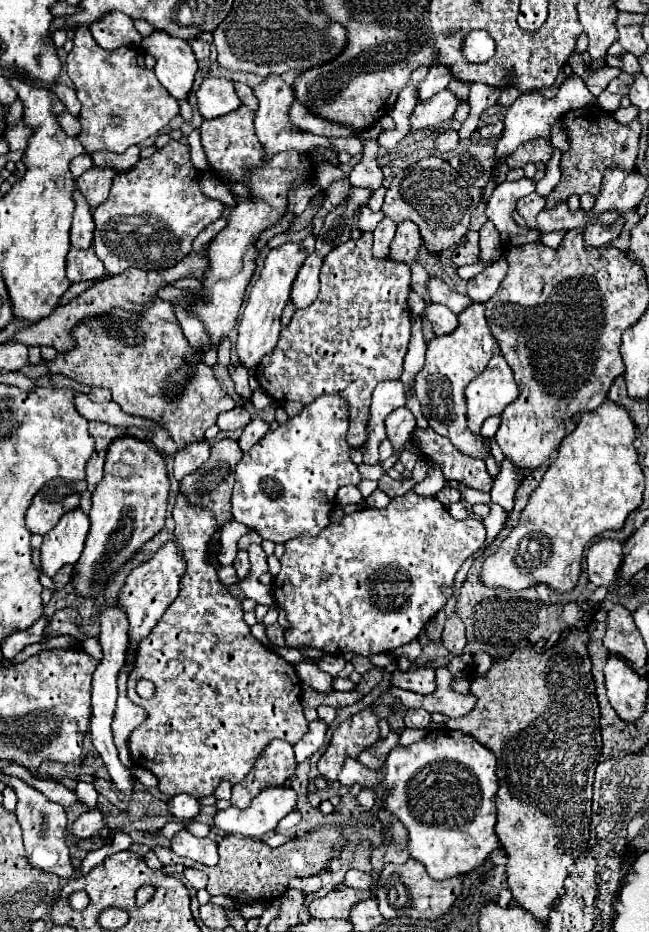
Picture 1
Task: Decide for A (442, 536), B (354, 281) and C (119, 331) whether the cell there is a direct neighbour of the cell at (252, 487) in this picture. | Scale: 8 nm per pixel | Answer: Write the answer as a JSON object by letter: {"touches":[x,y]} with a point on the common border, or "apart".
{"A":{"touches":[307,536]},"B":{"touches":[349,410]},"C":"apart"}

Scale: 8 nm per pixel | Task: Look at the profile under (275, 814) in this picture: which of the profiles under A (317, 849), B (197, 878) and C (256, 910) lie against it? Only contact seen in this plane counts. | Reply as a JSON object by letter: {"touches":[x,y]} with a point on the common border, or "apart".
{"A":{"touches":[242,836]},"B":"apart","C":"apart"}

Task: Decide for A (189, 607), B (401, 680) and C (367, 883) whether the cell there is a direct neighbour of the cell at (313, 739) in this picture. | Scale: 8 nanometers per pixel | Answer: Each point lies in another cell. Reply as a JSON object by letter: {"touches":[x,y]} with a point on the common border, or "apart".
{"A":{"touches":[303,735]},"B":"apart","C":"apart"}

